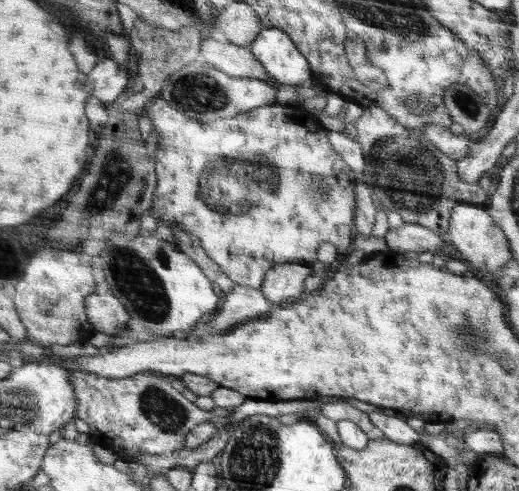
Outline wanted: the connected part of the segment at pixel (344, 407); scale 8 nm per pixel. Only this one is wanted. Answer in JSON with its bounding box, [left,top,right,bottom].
[315,401,385,440]

